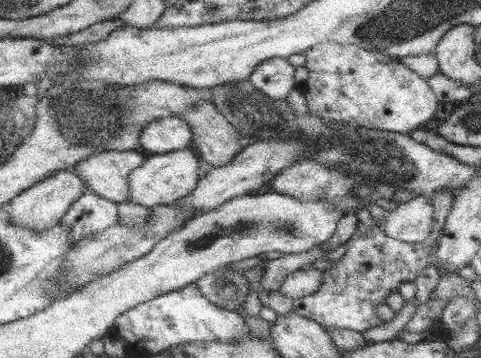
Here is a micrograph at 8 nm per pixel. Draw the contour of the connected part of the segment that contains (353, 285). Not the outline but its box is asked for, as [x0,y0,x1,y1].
[293,190,456,333]

